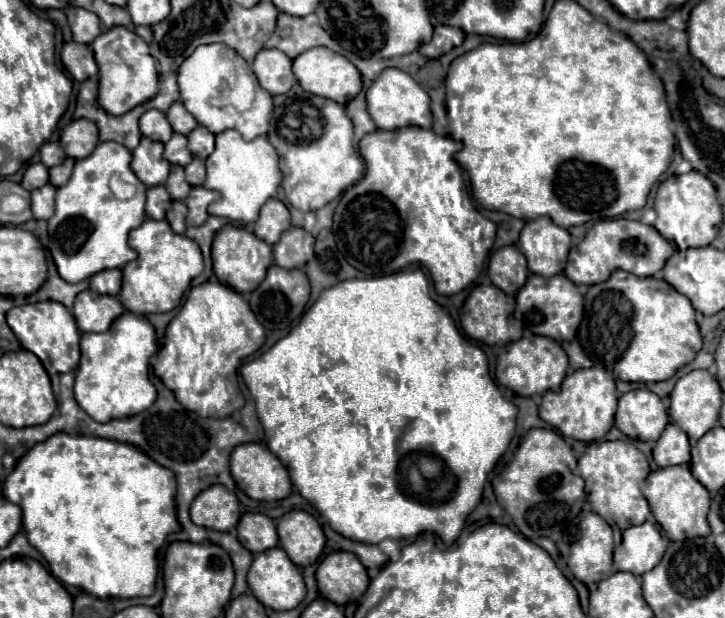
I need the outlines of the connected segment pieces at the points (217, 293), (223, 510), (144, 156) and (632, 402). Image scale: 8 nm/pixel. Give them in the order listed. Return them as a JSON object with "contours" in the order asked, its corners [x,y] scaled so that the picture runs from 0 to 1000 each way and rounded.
{"contours":[[[[292,450],[262,469],[254,495],[240,511],[240,518],[232,524],[229,553],[221,563],[215,586],[212,586],[212,605],[223,612],[223,618],[240,634],[243,647],[254,660],[276,673],[312,676],[337,657],[337,641],[328,628],[328,597],[337,581],[349,574],[361,557],[364,557],[364,531],[359,528],[356,515],[348,508],[342,489],[326,469]]],[[[298,783],[279,793],[262,819],[265,845],[290,858],[312,861],[331,841],[331,812],[326,799]]],[[[196,223],[190,239],[182,246],[182,275],[201,301],[226,298],[234,282],[234,262],[223,256],[226,236],[207,223]]],[[[869,631],[855,641],[850,693],[872,712],[908,712],[921,686],[919,654],[897,631]]]]}

